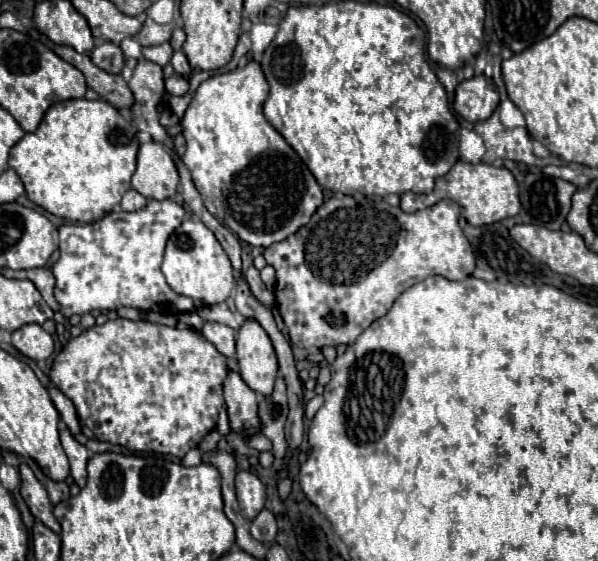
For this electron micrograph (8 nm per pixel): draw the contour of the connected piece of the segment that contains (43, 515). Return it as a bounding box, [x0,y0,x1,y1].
[19,463,61,533]

